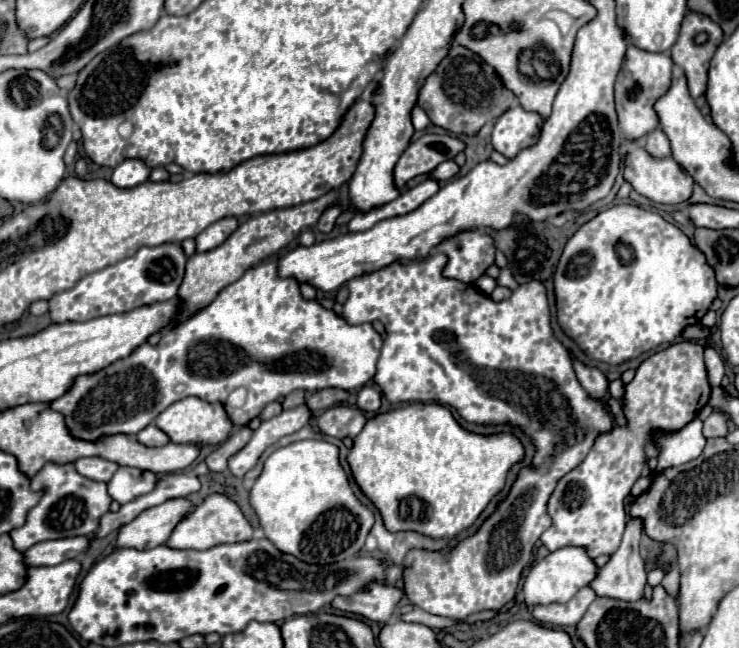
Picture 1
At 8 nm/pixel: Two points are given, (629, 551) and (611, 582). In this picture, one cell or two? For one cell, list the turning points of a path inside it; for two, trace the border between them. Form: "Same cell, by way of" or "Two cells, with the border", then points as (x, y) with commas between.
Same cell, by way of (617, 566)

